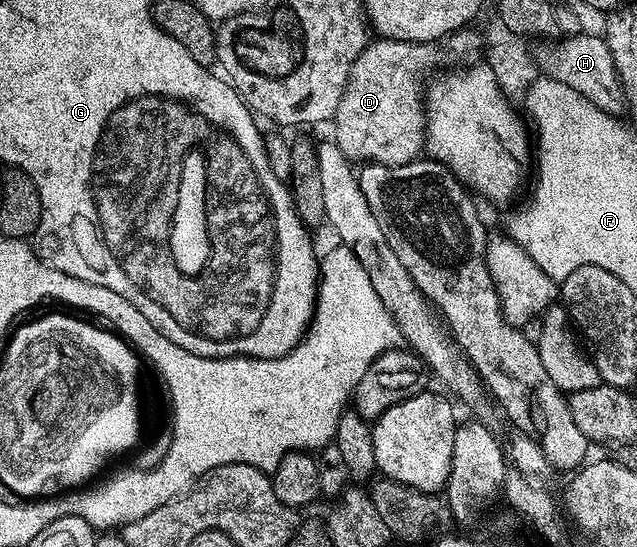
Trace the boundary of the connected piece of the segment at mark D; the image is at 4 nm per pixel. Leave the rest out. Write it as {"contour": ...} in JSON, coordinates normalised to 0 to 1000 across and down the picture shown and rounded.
{"contour":[[[603,68],[584,73],[570,88],[567,101],[560,101],[548,130],[542,166],[535,174],[535,188],[529,188],[529,203],[523,216],[523,256],[553,296],[634,302],[653,293],[666,278],[670,256],[667,150],[672,146],[670,132],[689,112],[689,88],[683,79],[619,75]]]}

